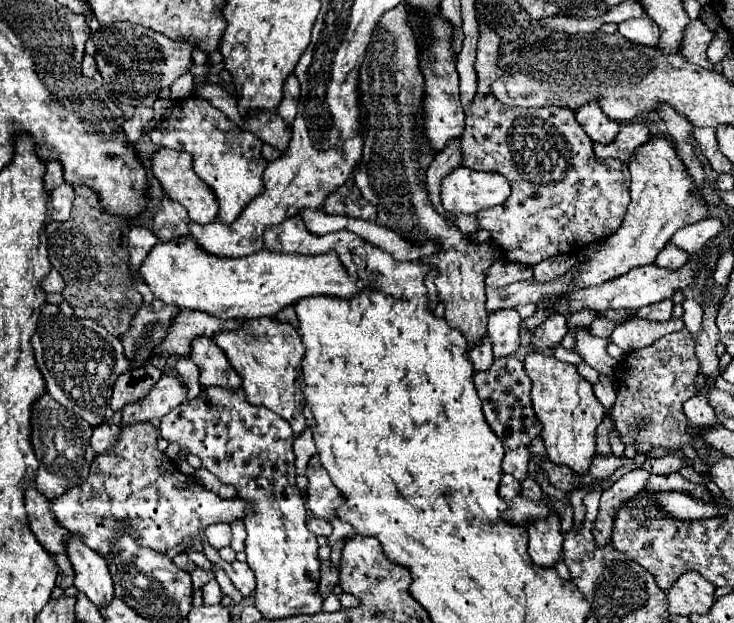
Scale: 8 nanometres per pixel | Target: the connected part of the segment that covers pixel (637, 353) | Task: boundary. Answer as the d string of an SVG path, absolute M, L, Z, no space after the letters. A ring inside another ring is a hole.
M687 328L667 334L655 344L629 352L617 370L617 400L609 412L613 430L625 446L635 446L639 454L649 454L653 448L681 450L691 436L687 434L687 416L683 416L683 402L695 396L695 378L699 374L699 360L695 360L695 344Z

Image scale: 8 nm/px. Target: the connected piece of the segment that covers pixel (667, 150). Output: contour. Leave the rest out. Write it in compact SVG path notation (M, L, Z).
M661 136L653 138L651 142L647 142L635 152L629 164L629 172L631 172L631 202L627 206L623 224L613 236L603 240L595 248L595 252L591 252L587 258L579 258L577 262L579 270L575 274L575 284L567 288L567 292L561 292L555 296L543 296L543 300L539 300L535 314L521 322L521 326L525 326L529 332L533 332L539 324L543 324L549 316L559 314L555 306L559 304L559 300L569 296L573 290L599 286L603 282L609 282L617 276L627 274L631 268L653 264L659 250L663 250L663 246L671 240L671 236L679 228L689 226L709 216L705 198L697 194L697 186L687 174L675 148Z

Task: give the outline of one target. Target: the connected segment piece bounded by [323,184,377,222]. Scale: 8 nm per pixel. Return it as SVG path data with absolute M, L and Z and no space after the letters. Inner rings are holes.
M345 184L341 188L337 188L337 192L333 192L325 204L323 210L329 214L345 214L349 218L363 218L363 220L377 220L377 212L375 208L365 202L363 198L359 198L359 190L353 188L351 184Z

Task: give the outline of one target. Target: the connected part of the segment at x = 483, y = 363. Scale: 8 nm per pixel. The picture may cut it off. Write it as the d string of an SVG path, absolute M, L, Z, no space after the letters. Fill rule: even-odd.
M487 336L483 338L483 342L479 342L475 348L471 348L469 358L471 358L475 372L485 372L485 368L491 368L493 352L491 352L491 342Z

